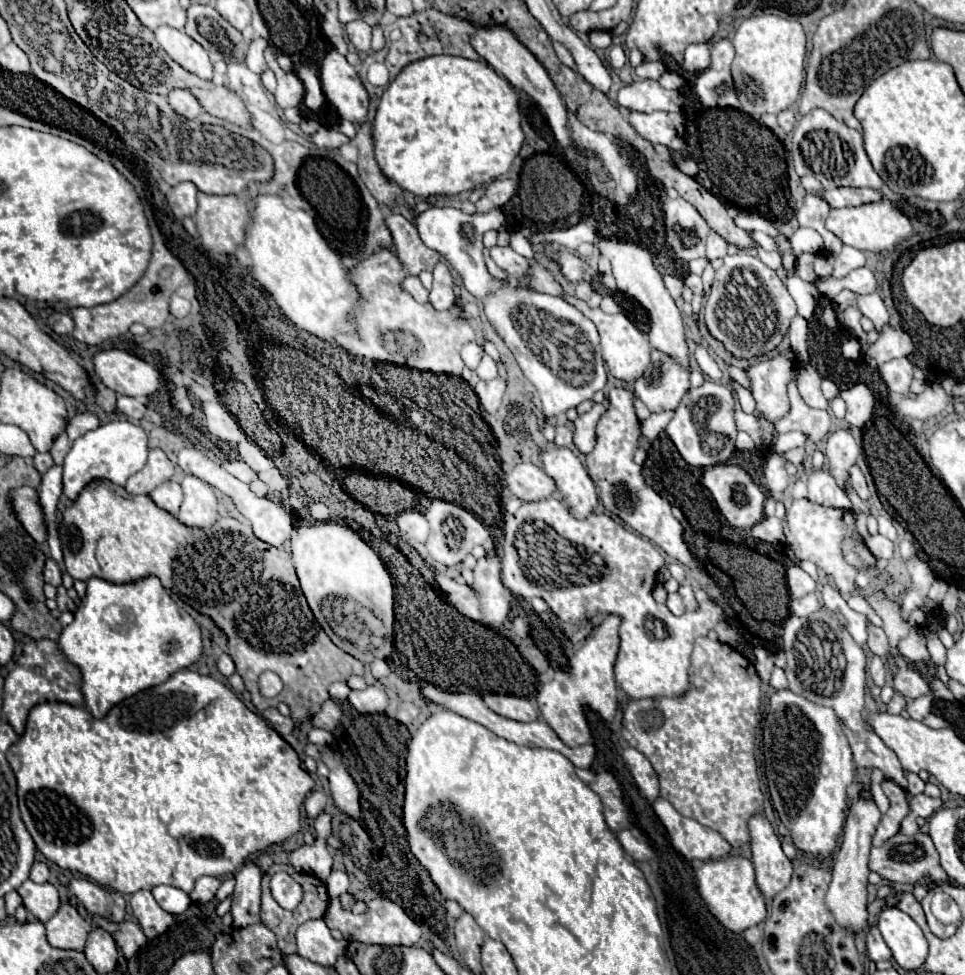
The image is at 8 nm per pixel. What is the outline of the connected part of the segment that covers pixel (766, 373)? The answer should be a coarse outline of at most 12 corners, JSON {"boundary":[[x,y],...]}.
{"boundary":[[791,350],[749,368],[757,412],[779,420],[789,412]]}

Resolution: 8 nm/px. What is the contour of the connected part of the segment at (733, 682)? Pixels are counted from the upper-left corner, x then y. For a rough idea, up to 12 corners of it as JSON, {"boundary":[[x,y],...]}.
{"boundary":[[695,640],[681,698],[631,700],[623,738],[661,796],[733,848],[763,810],[761,680]]}

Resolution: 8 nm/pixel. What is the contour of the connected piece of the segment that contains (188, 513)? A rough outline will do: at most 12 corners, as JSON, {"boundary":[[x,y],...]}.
{"boundary":[[183,478],[177,518],[209,528],[217,518],[217,498],[205,480]]}

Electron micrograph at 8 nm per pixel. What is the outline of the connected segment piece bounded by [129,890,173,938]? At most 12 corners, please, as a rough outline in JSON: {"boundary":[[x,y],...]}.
{"boundary":[[151,890],[131,896],[131,910],[147,938],[163,934],[173,916]]}

